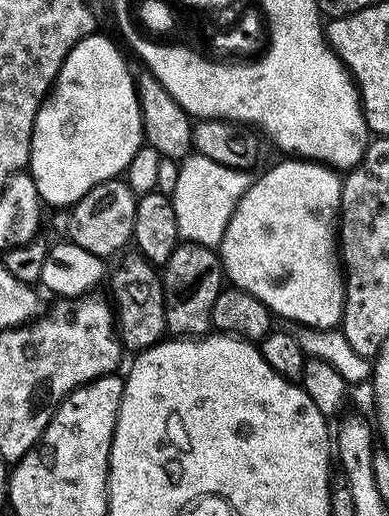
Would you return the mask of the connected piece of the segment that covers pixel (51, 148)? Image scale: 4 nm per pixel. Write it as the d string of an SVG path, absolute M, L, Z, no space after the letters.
M101 33L87 35L66 57L32 130L28 167L45 204L71 208L94 185L123 176L144 143L144 122L134 71Z

